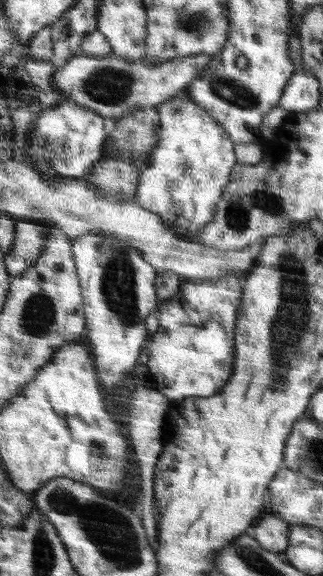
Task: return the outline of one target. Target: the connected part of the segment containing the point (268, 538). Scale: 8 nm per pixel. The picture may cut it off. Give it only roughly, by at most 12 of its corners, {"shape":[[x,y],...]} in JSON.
{"shape":[[267,513],[255,539],[273,554],[289,545],[290,524]]}

